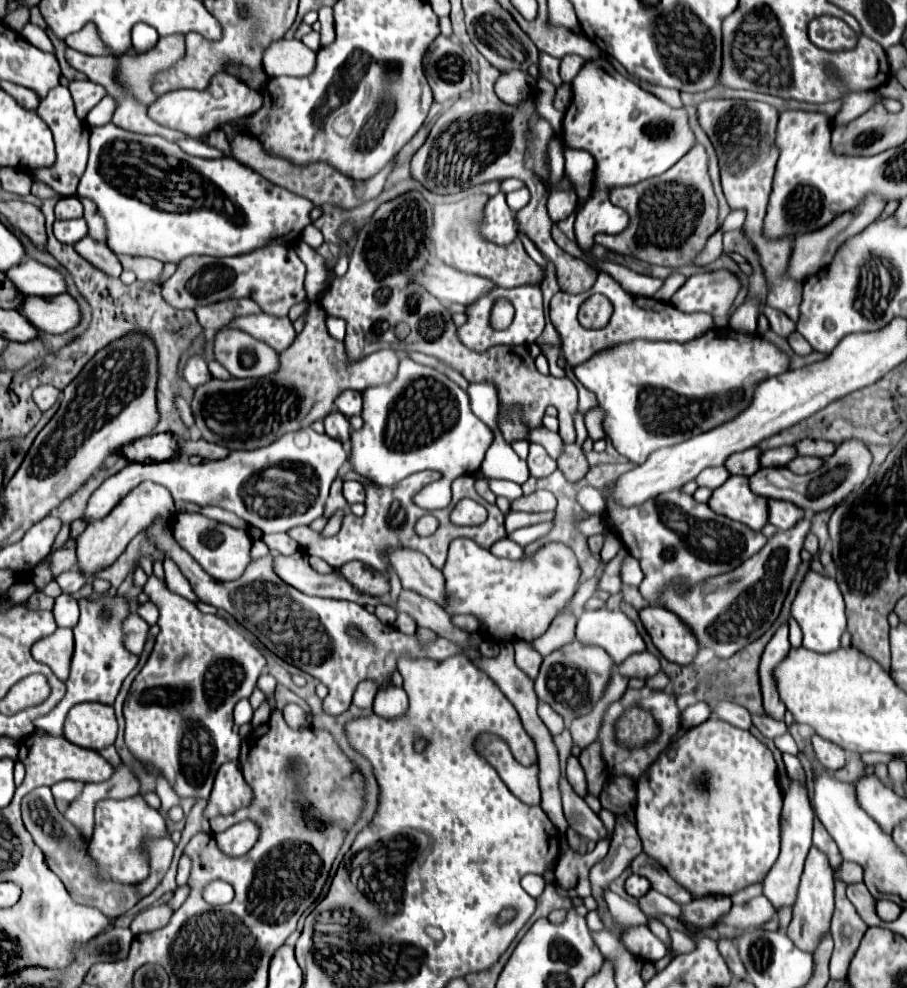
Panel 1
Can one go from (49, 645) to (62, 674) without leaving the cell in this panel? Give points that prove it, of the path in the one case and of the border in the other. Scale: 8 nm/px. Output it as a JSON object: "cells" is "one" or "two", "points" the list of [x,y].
{"cells":"one","points":[[60,656]]}

